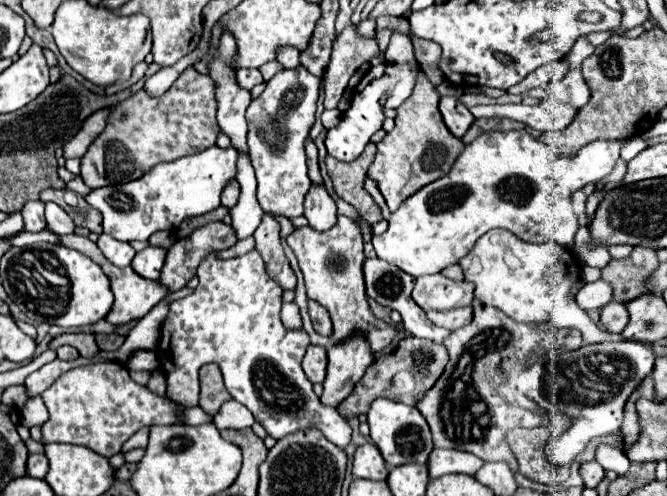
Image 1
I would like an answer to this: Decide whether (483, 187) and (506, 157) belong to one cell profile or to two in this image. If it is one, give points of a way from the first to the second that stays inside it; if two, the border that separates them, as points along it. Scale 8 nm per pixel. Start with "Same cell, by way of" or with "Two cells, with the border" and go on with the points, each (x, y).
Same cell, by way of (478, 186)

